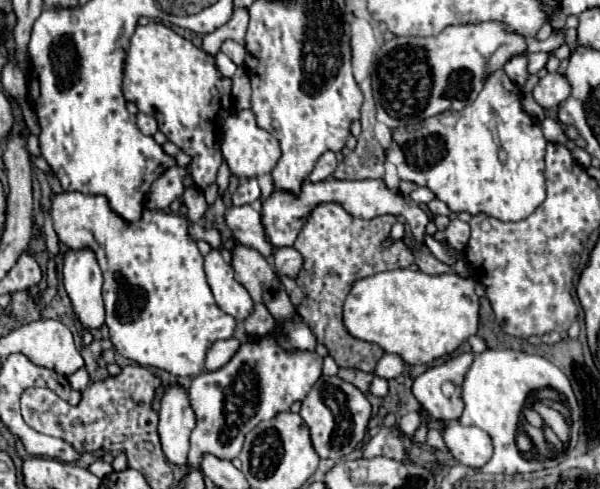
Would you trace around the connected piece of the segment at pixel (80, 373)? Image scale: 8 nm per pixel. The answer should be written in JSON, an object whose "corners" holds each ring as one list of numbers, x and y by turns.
{"corners":[[81,368,75,372,75,374,71,374,71,376,69,376,69,382,71,382,71,386,73,386,75,390,83,392,83,388,89,386,89,375,86,369]]}

